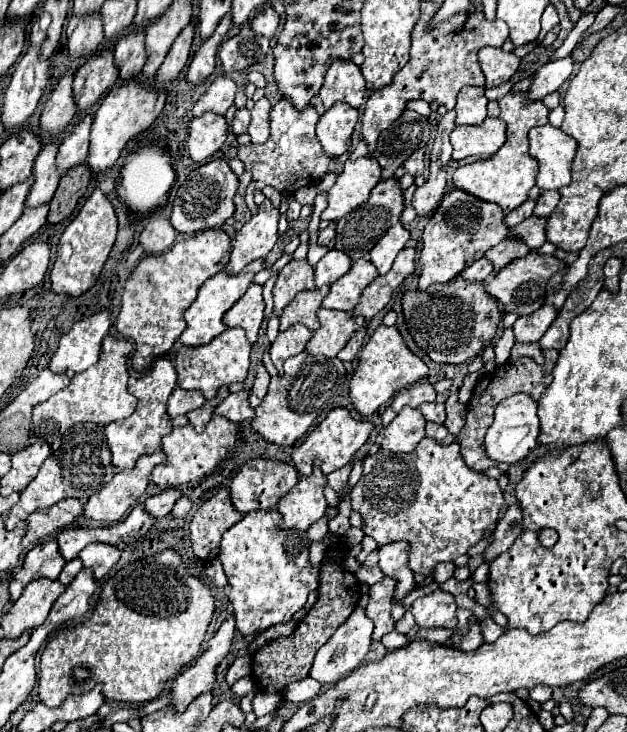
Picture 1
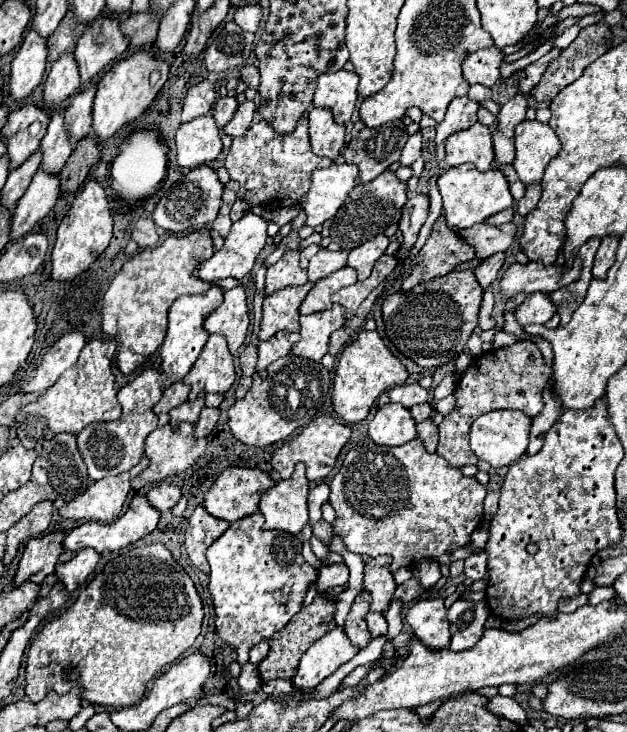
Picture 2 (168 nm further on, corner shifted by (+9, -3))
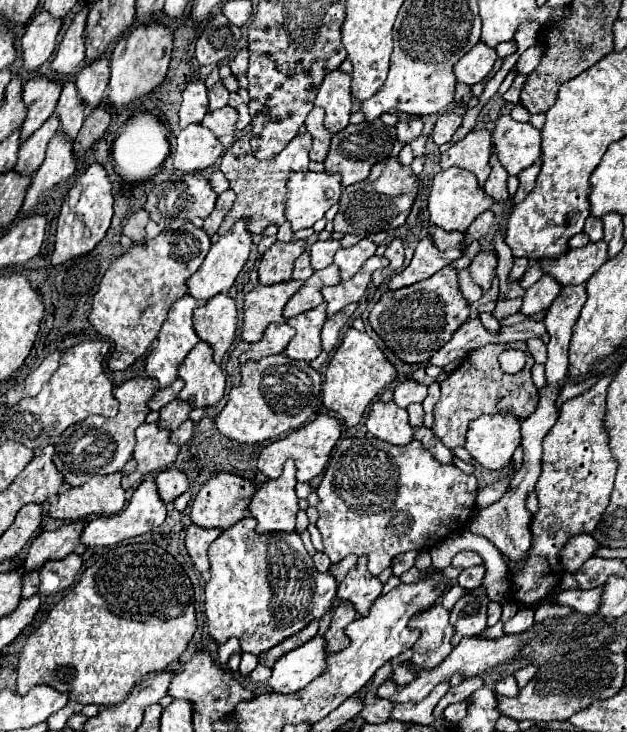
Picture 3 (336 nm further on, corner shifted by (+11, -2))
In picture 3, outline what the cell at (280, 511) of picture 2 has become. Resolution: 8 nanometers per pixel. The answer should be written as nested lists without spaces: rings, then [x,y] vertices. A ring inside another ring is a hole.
[[[289,459],[281,477],[265,481],[251,499],[249,511],[257,519],[257,533],[269,531],[295,531],[295,515],[299,511],[299,499],[295,495],[297,467]]]

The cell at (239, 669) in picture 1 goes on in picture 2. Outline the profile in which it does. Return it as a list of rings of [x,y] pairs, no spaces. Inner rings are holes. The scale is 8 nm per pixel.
[[[261,512],[233,522],[223,536],[207,548],[207,562],[211,566],[209,594],[215,606],[215,630],[221,640],[237,652],[241,666],[247,662],[251,646],[271,638],[301,610],[309,584],[317,580],[317,570],[301,556],[301,540],[279,530],[261,530]]]

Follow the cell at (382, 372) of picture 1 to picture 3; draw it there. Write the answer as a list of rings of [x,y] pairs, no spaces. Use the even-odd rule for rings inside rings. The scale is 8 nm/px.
[[[349,327],[339,343],[339,347],[333,351],[325,381],[323,381],[323,405],[333,411],[339,419],[343,419],[349,427],[357,425],[367,409],[367,405],[383,393],[383,389],[397,377],[395,367],[387,361],[383,351],[377,347],[377,343],[365,333]]]

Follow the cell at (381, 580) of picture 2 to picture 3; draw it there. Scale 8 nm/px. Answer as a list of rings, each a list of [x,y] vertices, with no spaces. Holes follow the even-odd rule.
[[[361,557],[357,565],[347,573],[347,577],[339,583],[337,597],[351,601],[357,613],[365,617],[373,601],[381,595],[381,589],[383,589],[383,583],[367,571],[367,559]]]

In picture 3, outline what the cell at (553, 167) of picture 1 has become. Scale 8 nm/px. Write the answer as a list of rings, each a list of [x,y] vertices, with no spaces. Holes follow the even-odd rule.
[[[501,115],[497,119],[493,143],[509,175],[519,175],[541,157],[541,131],[531,123],[515,121],[511,115]]]

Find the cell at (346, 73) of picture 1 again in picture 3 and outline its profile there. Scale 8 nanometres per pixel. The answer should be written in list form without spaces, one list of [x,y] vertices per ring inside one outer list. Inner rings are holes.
[[[341,69],[325,75],[315,105],[325,109],[325,127],[331,133],[339,133],[347,127],[351,115],[351,75]]]

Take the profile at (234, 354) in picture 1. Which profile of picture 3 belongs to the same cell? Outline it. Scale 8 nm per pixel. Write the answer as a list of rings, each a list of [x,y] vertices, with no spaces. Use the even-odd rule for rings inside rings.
[[[205,341],[191,349],[179,367],[179,377],[185,381],[179,399],[191,401],[193,407],[211,407],[219,403],[225,393],[225,373],[213,363],[213,347]]]

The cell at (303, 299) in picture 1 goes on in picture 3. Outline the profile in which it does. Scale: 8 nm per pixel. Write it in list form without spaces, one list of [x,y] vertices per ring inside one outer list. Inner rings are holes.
[[[283,281],[277,285],[259,285],[251,293],[245,295],[245,307],[243,307],[243,333],[241,337],[249,343],[255,343],[263,337],[265,329],[271,323],[285,323],[283,307],[287,301],[299,291],[303,283],[301,281]]]

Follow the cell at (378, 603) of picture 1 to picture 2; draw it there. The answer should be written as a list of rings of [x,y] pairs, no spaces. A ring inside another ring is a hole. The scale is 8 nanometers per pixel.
[[[359,592],[345,618],[343,630],[347,632],[347,638],[351,640],[351,644],[357,648],[365,648],[371,642],[371,634],[365,624],[365,614],[369,612],[369,604],[371,604],[369,600],[371,600],[371,594]]]

